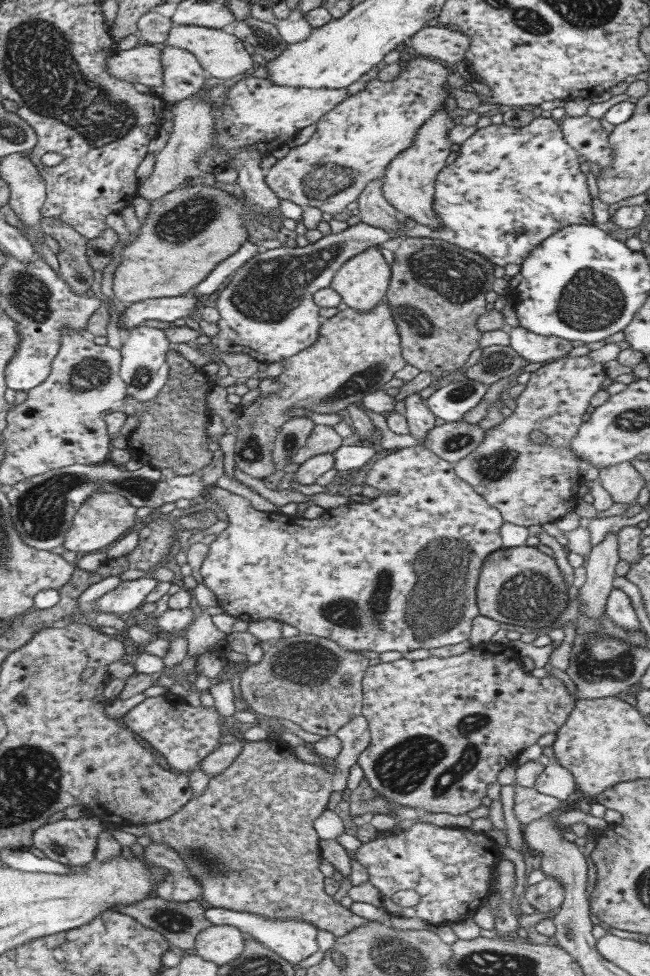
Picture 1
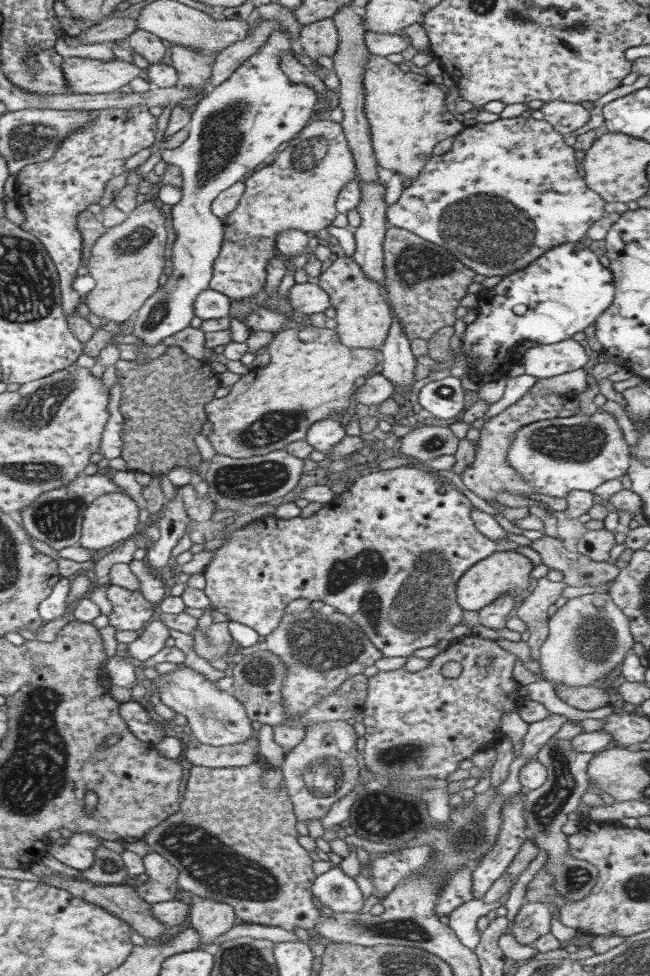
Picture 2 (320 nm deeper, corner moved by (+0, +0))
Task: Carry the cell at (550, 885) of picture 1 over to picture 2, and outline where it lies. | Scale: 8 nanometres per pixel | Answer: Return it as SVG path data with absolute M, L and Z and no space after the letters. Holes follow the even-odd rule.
M525 903L510 922L511 936L517 944L531 944L550 933L552 908L545 903Z

